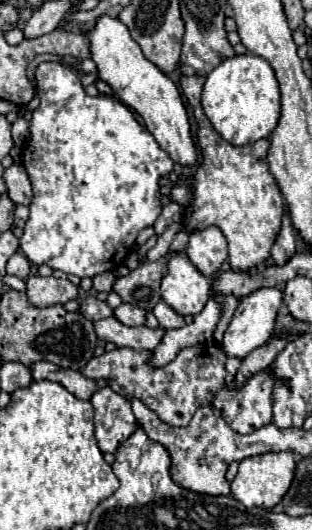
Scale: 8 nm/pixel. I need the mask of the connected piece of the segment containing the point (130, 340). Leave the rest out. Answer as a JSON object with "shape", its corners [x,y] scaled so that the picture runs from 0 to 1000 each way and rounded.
{"shape":[[[337,598],[304,606],[304,625],[311,625],[311,636],[330,643],[356,643],[375,655],[420,655],[439,662],[458,662],[458,658],[490,662],[529,632],[522,617],[497,617],[497,621],[471,613],[407,617],[381,609],[369,598]]]}

